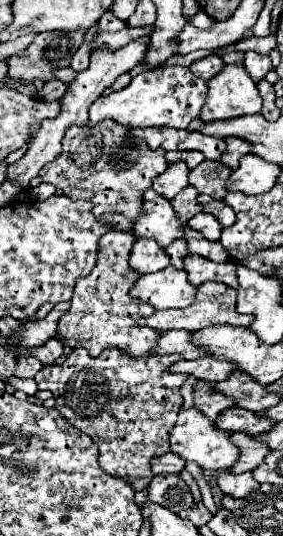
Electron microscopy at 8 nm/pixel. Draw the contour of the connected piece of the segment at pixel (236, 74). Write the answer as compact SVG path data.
M242 63L226 65L216 77L208 81L208 97L200 119L204 123L254 115L262 109L262 97L256 83L246 73Z

